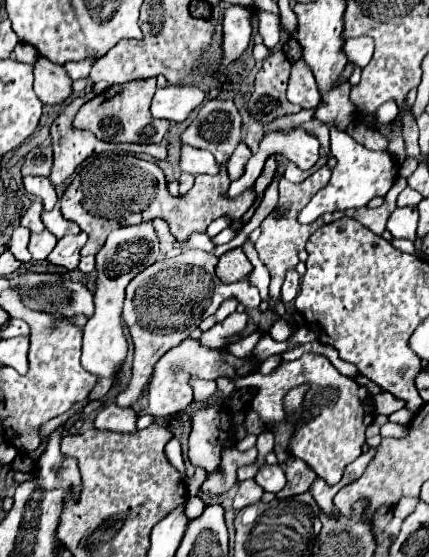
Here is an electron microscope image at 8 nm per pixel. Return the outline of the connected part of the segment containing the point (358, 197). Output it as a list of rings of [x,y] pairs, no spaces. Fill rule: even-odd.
[[[330,127],[330,149],[337,159],[331,181],[299,213],[301,224],[312,223],[323,213],[365,207],[373,197],[387,195],[387,191],[393,187],[393,183],[399,175],[399,167],[397,167],[397,161],[393,159],[393,155],[389,155],[387,151],[365,149],[351,135],[345,131],[339,131],[336,127]]]

